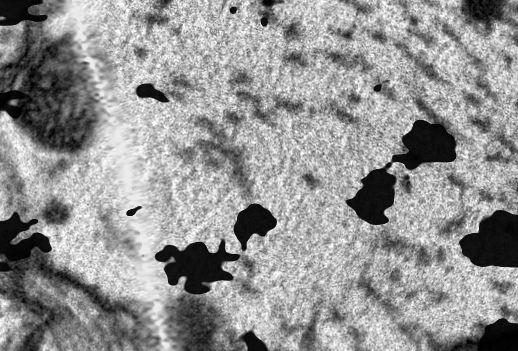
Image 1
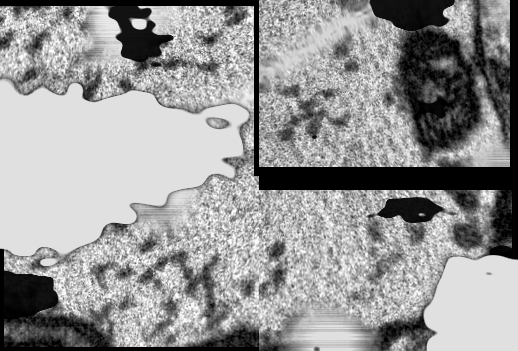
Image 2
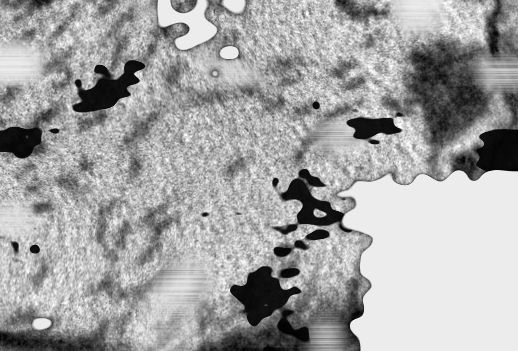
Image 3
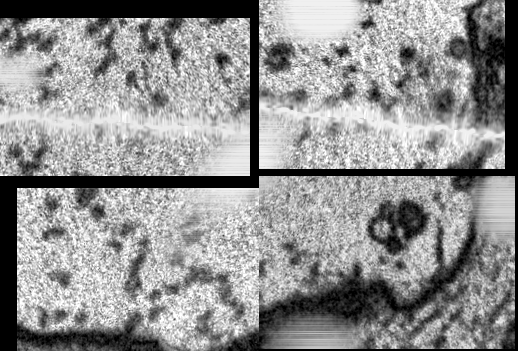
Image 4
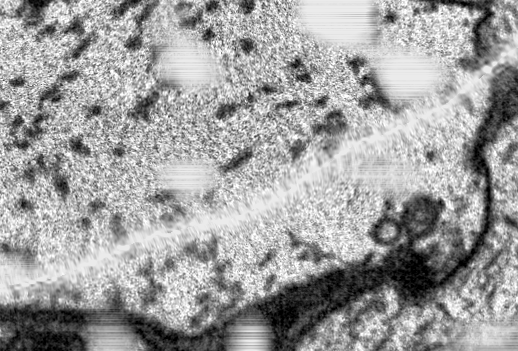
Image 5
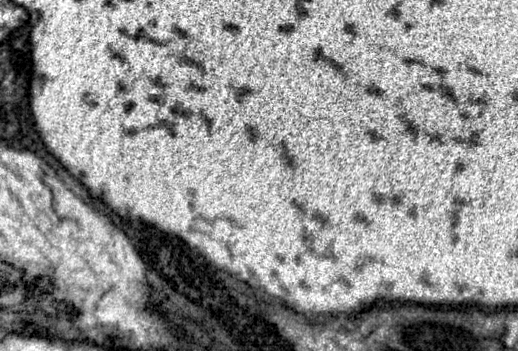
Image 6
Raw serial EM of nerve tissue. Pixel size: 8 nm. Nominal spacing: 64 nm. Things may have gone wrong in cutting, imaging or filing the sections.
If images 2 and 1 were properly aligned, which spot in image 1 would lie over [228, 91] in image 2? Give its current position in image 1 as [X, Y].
[272, 83]

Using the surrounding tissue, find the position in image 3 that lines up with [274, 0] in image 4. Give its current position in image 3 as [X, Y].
[284, 9]

